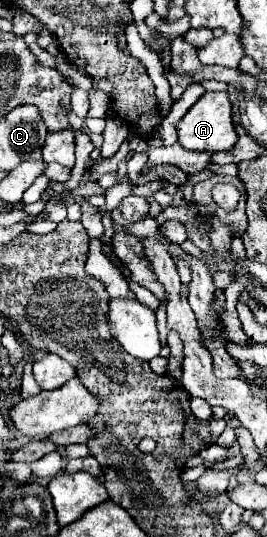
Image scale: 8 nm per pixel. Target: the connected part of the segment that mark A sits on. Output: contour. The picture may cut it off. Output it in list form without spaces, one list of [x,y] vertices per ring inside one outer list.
[[[207,91],[177,123],[179,143],[191,151],[227,151],[231,149],[239,135],[235,131],[233,115],[231,115],[231,101],[227,91]]]

